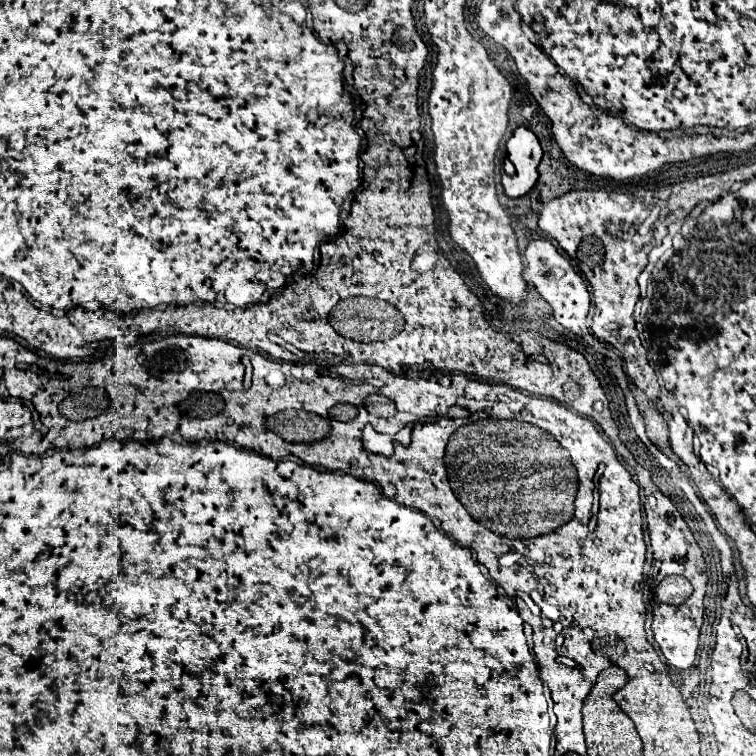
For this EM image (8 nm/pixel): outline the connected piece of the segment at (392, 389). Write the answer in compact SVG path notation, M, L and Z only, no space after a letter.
M387 370L380 374L380 379L384 382L384 387L380 389L383 395L395 401L396 409L403 413L403 417L377 418L372 417L372 426L378 433L395 435L409 423L416 423L416 419L438 420L447 416L449 410L458 406L457 399L460 395L454 394L452 390L452 378L449 386L445 387L438 382L442 376L439 373L429 377L410 378L405 374L394 375Z

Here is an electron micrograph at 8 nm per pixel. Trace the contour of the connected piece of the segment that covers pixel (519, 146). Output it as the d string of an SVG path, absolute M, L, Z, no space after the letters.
M520 126L514 130L512 138L506 142L506 156L514 164L516 174L502 174L502 184L508 198L524 196L538 180L538 162L542 158L542 148L532 130Z

